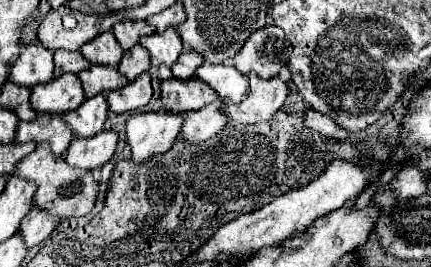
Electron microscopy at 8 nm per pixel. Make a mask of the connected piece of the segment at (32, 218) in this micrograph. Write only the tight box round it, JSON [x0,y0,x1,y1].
[20,210,58,248]

